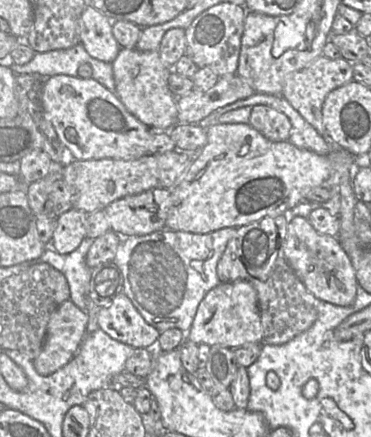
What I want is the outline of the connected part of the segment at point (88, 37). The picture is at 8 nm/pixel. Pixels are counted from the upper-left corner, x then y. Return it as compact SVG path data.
M86 5L79 20L79 43L97 60L112 63L120 46L112 33L113 21L92 5Z

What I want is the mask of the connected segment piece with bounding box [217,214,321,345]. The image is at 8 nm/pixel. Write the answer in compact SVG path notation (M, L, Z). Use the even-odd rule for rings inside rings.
M282 214L264 217L236 228L235 235L229 240L217 263L217 276L221 283L244 280L256 290L263 344L285 344L310 328L318 317L318 305L321 301L306 289L285 257L289 221L290 218Z

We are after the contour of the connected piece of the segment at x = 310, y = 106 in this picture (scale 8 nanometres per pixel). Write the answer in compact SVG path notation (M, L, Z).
M322 55L303 69L287 75L284 81L281 96L322 136L330 151L343 148L330 137L323 125L323 102L331 91L353 81L352 65L342 57L332 60Z

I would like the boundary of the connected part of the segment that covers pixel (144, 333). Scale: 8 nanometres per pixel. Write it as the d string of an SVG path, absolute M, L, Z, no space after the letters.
M124 293L119 294L109 306L100 309L97 322L99 328L111 338L133 348L153 349L156 347L158 338L161 334L143 319L141 314Z

